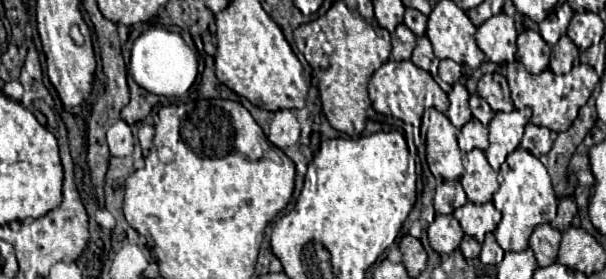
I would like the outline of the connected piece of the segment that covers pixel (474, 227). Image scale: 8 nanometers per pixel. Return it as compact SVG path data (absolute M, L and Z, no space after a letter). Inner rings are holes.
M467 202L465 206L457 208L453 216L459 220L465 234L473 236L477 242L483 242L487 232L493 232L501 220L501 214L495 210L491 202L487 204L473 204Z

